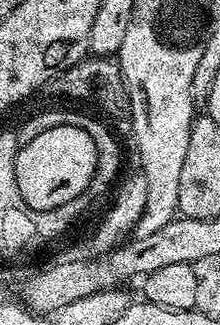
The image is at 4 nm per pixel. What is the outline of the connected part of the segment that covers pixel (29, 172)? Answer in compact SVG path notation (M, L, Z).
M53 126L44 130L41 134L31 139L22 141L19 153L16 156L17 187L21 192L21 198L34 210L51 210L53 207L62 206L65 202L73 204L86 193L97 166L97 146L85 130L77 126Z

